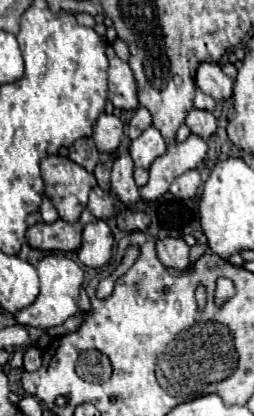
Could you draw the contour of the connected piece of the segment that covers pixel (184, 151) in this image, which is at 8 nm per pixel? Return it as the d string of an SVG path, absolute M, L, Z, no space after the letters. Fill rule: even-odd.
M190 134L184 142L168 144L164 156L156 158L150 166L150 180L146 186L140 188L140 196L144 200L156 200L168 192L172 180L176 176L194 170L208 152L208 142L202 136Z

